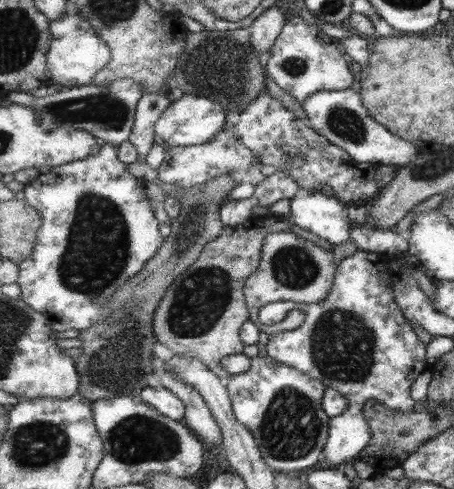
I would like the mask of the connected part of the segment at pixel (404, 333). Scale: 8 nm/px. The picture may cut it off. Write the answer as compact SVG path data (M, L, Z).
M359 249L355 254L347 256L341 264L338 265L339 270L335 276L333 290L331 294L321 300L320 302L315 302L315 304L303 303L303 312L305 312L305 322L303 326L299 326L291 331L281 332L281 334L271 334L269 335L269 340L266 344L265 349L269 356L279 360L281 363L291 365L295 369L299 369L300 372L307 374L308 376L315 377L316 380L321 380L328 388L335 388L339 390L346 398L350 401L350 408L342 415L336 418L330 418L330 436L328 437L328 442L326 443L326 448L323 452L323 462L327 464L330 468L340 468L346 464L347 460L359 459L359 454L367 448L369 442L371 442L371 428L369 428L369 423L367 423L366 417L364 416L364 410L367 403L379 402L383 404L386 408L391 410L405 412L406 414L411 414L419 409L420 404L415 402L411 398L411 386L413 382L419 378L419 374L429 371L431 365L427 362L427 344L419 340L417 332L413 330L413 326L409 323L409 319L403 315L403 309L399 307L397 299L395 299L395 291L393 287L387 280L385 280L385 274L389 270L389 265L387 265L387 255L382 253L367 252Z

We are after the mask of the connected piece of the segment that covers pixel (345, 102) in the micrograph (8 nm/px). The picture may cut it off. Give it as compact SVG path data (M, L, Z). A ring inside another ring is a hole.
M357 87L315 92L303 102L303 109L307 113L311 128L326 136L333 144L344 148L353 160L361 164L373 162L380 165L397 165L400 168L421 157L417 145L403 140L403 137L395 136L394 132L371 116Z

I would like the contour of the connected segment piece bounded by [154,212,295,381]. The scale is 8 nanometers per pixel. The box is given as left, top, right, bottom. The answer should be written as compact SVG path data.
M291 212L285 217L253 215L244 226L226 226L219 238L207 243L195 264L179 275L167 289L155 311L155 335L170 354L193 356L207 364L224 381L231 378L223 366L223 359L241 354L246 345L241 336L243 325L249 321L249 305L243 291L245 282L261 264L267 235L289 231L294 223Z

